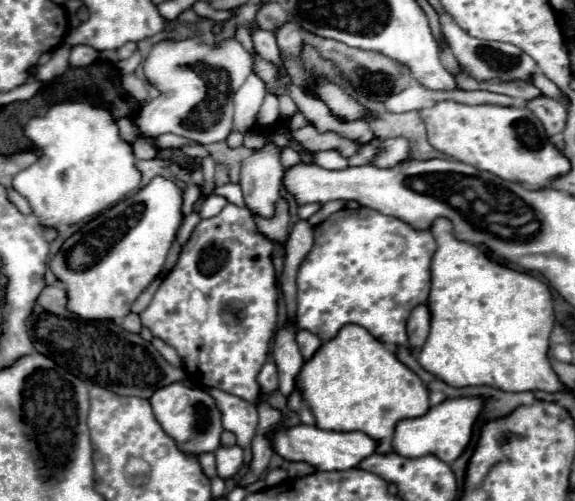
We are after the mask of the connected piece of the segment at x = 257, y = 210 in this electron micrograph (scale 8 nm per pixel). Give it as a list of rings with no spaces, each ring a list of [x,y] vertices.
[[[264,145],[244,161],[240,171],[240,187],[252,215],[274,215],[280,199],[282,175],[284,169],[280,165],[280,147],[276,145]]]

